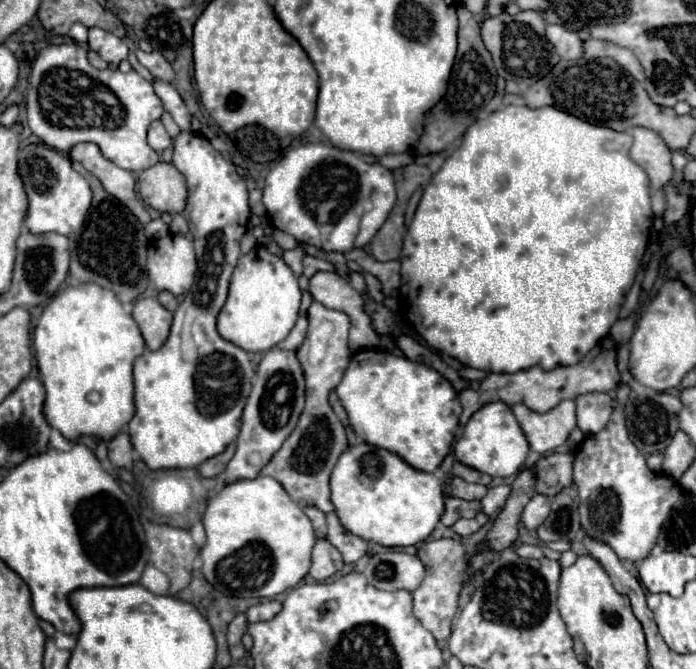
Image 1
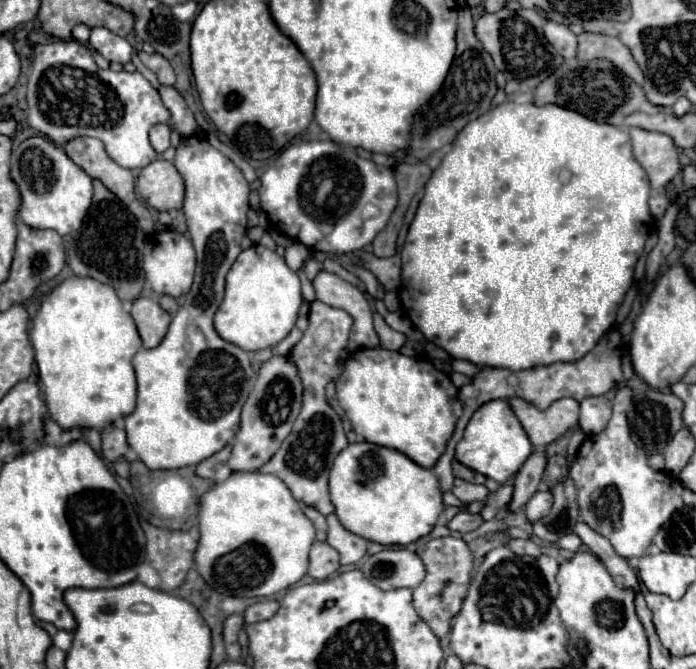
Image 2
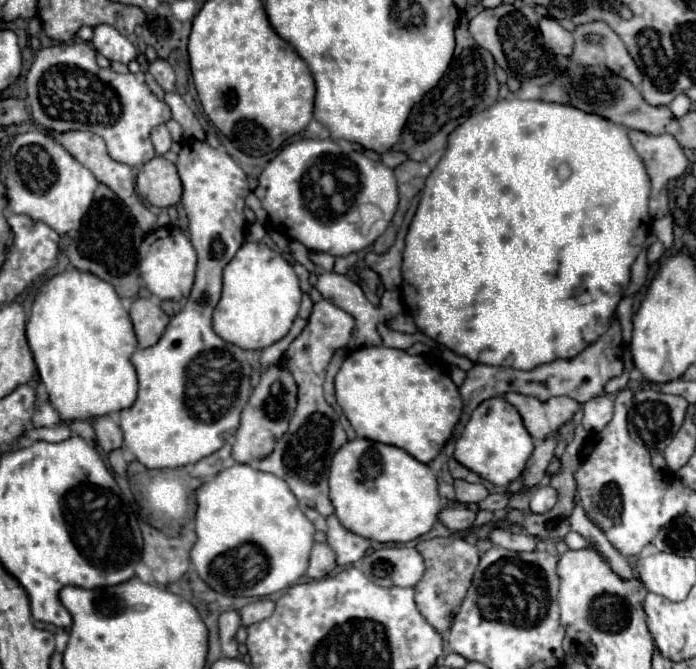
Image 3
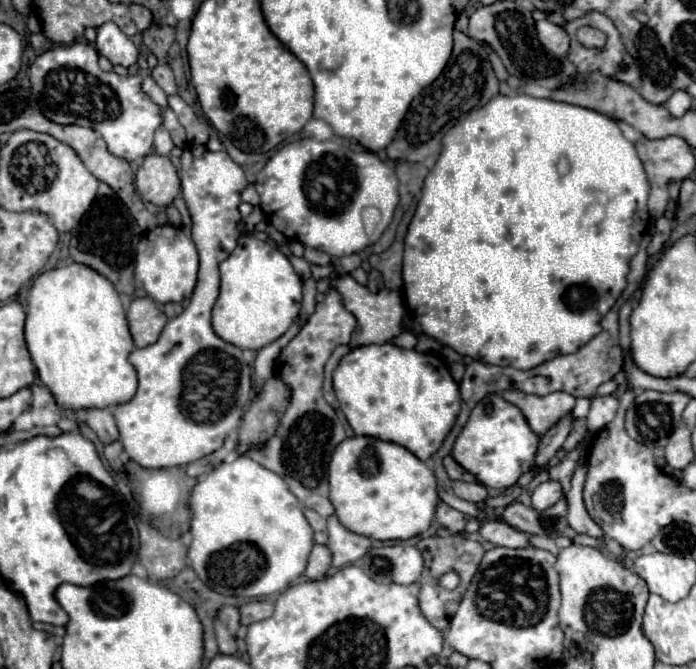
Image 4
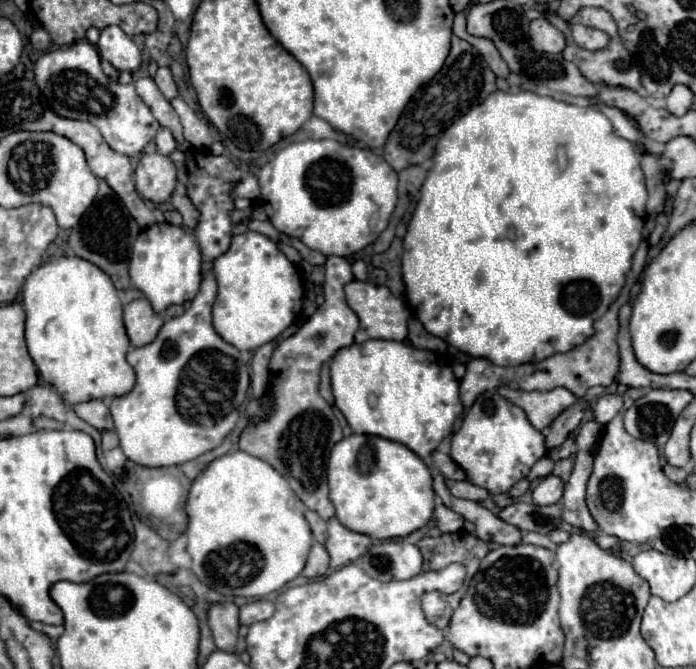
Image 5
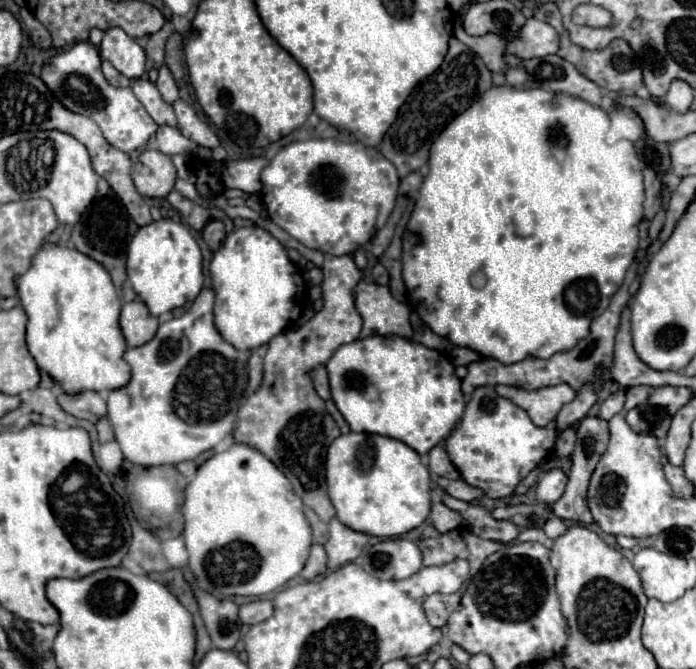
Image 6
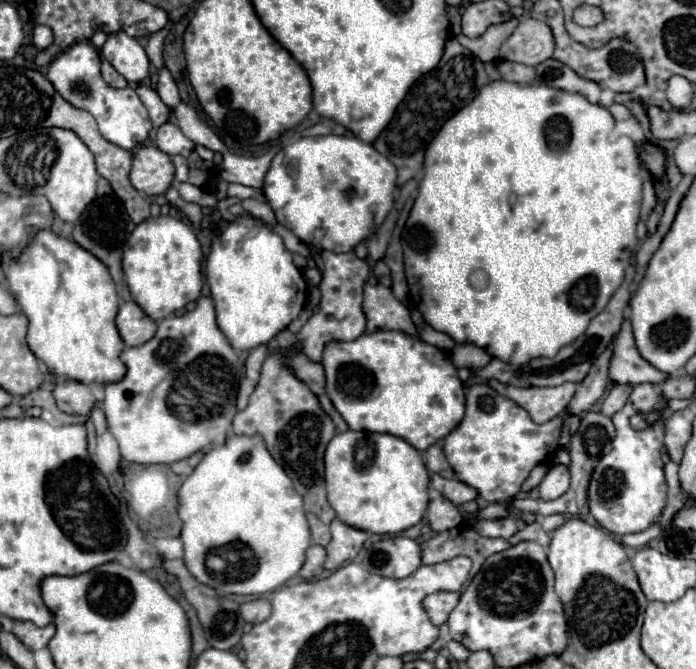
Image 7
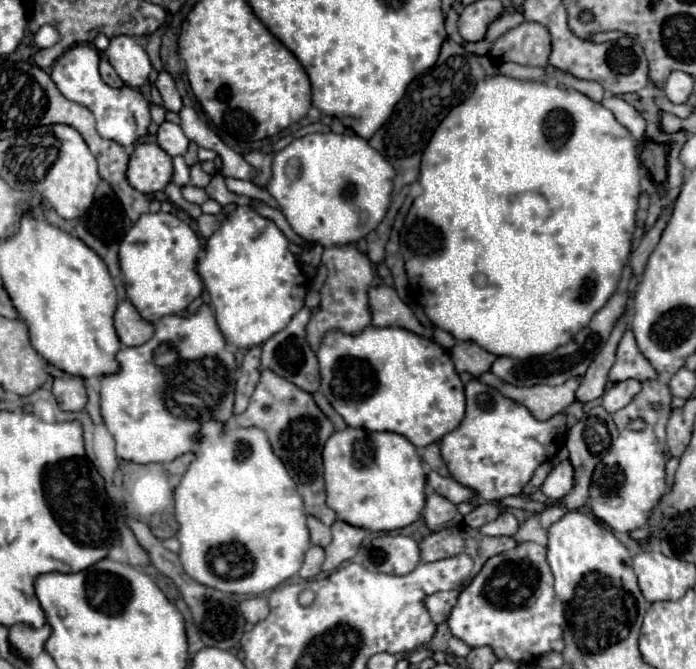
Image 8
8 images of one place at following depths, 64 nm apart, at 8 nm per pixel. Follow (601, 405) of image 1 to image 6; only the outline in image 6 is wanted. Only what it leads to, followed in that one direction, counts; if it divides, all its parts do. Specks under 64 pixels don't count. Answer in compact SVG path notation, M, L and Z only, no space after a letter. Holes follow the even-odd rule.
M618 390L618 392L614 392L614 394L610 394L602 404L600 404L600 418L604 418L604 420L610 420L614 414L618 414L618 412L622 412L622 408L624 408L624 390Z

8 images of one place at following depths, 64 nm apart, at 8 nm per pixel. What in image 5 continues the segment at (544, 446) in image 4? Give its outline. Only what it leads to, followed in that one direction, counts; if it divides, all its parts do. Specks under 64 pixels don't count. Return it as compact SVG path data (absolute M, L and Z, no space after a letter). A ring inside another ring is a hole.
M576 402L572 408L566 408L550 426L550 432L546 436L546 450L550 452L552 448L558 448L564 444L564 440L568 438L568 434L580 424L582 416L584 416L584 404Z

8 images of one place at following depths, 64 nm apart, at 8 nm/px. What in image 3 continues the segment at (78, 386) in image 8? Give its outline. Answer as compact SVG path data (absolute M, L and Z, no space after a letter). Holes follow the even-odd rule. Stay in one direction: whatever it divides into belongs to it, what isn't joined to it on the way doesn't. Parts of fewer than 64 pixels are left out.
M102 416L100 420L92 422L92 426L96 430L98 444L104 450L104 454L110 454L112 450L122 448L124 438L122 438L122 430L120 430L120 426L118 426L114 416Z

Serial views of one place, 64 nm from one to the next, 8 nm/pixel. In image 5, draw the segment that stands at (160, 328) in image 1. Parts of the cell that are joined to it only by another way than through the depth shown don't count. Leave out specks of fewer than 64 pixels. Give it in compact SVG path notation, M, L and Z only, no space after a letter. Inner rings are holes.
M146 298L132 300L128 306L124 306L124 326L132 346L150 344L160 332L162 324L164 318L158 312L154 312L152 304Z

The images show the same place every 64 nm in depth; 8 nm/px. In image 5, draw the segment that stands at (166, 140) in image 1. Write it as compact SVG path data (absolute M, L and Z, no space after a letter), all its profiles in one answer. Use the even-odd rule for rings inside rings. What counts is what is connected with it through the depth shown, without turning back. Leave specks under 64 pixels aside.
M160 128L160 130L156 132L156 148L158 148L160 154L166 154L166 156L178 148L178 144L176 144L176 140L172 138L172 132L170 132L170 130Z

